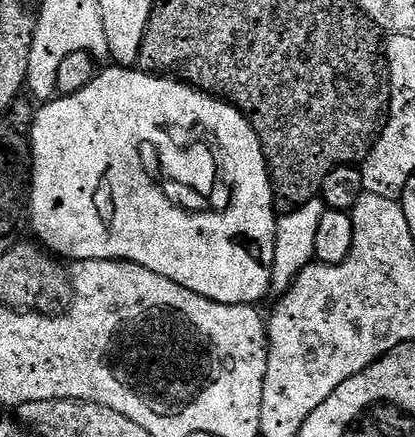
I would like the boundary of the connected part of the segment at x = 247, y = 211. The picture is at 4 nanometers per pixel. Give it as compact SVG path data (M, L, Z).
M115 64L109 65L109 70L101 69L93 80L82 92L77 94L65 94L45 101L41 110L35 111L32 120L32 205L30 207L30 230L36 233L35 241L43 249L51 252L57 259L65 260L69 263L81 262L82 260L106 260L107 262L133 262L150 272L158 272L158 276L166 276L166 280L174 280L182 288L194 292L198 296L206 296L206 300L214 300L218 304L242 304L252 306L260 304L264 297L269 297L272 289L272 269L274 268L274 248L276 247L276 224L278 221L278 211L276 201L272 199L272 192L268 188L267 180L263 179L262 164L258 161L257 149L254 148L254 140L244 126L244 118L236 114L236 110L228 110L228 106L220 106L220 102L208 102L208 98L200 98L200 94L192 94L192 90L184 90L188 83L183 86L172 86L164 76L157 76L151 72L145 72L140 68L125 68Z

